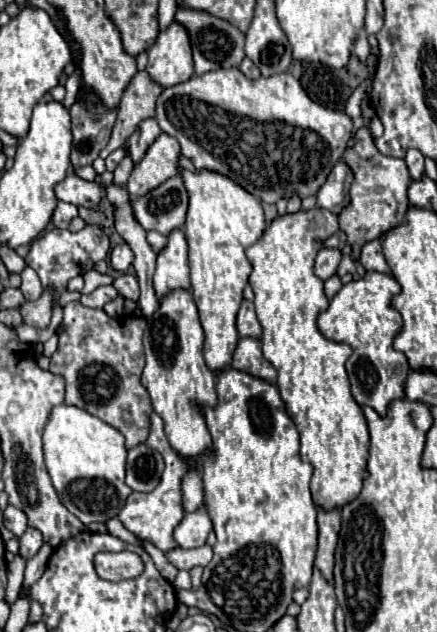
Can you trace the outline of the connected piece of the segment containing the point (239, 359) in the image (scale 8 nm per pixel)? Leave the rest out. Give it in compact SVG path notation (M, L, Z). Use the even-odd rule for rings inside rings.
M240 338L232 356L232 368L248 372L266 382L276 382L276 370L262 356L262 342L258 338Z

